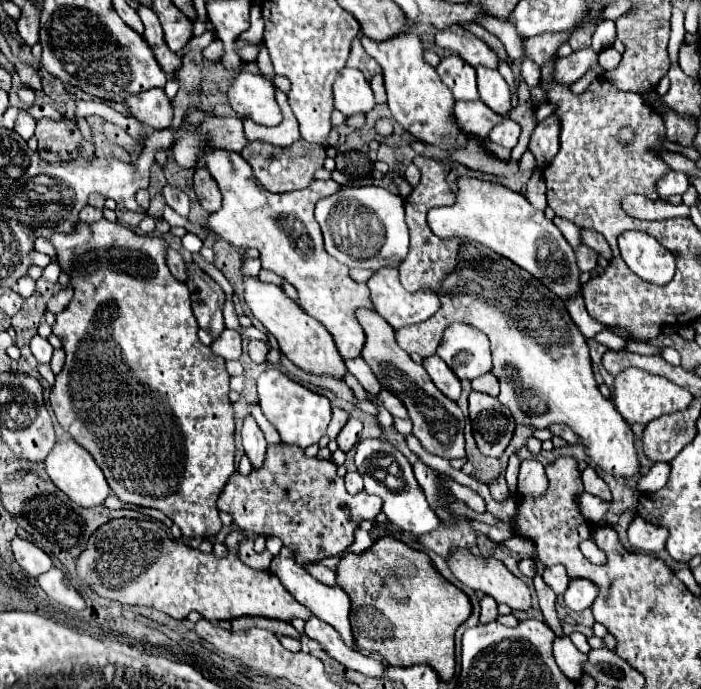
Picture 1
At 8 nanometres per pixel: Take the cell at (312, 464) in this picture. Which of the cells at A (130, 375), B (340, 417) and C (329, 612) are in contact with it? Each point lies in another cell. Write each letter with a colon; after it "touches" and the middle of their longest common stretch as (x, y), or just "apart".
A: touches (222, 489)
B: apart
C: touches (294, 557)

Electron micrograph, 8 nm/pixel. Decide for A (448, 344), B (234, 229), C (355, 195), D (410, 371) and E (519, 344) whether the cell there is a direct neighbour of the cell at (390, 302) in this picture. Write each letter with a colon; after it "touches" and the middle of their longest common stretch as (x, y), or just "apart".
A: apart
B: touches (369, 295)
C: touches (385, 266)
D: touches (384, 319)
E: touches (414, 291)

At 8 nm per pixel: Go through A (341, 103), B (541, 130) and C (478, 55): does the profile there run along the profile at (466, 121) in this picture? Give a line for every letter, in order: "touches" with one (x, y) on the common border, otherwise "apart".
A: apart
B: apart
C: apart

